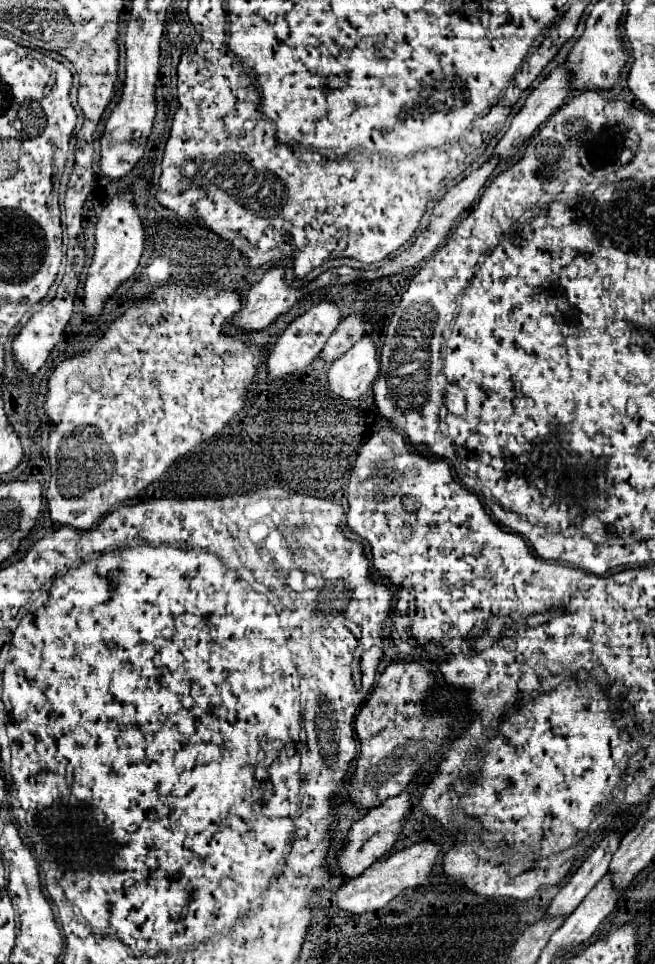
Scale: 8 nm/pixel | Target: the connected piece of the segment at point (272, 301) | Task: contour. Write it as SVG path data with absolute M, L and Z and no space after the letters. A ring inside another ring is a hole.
M272 267L256 285L252 285L242 311L232 319L236 327L262 331L278 315L288 311L292 301L288 301L288 281L282 275L284 267Z

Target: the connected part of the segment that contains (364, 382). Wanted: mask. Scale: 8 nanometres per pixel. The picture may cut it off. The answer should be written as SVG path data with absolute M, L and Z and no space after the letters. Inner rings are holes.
M364 335L356 345L352 345L340 359L332 363L328 381L336 395L358 399L374 385L378 371L380 365L376 357L376 343L370 335Z

